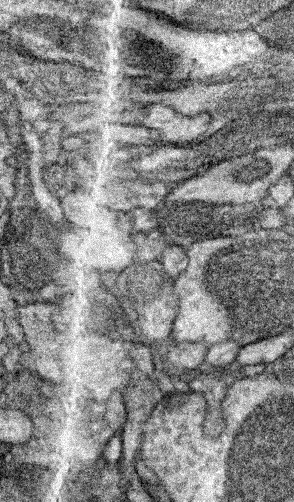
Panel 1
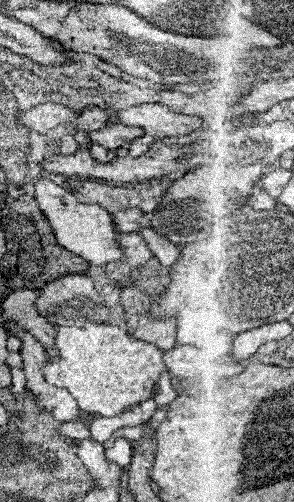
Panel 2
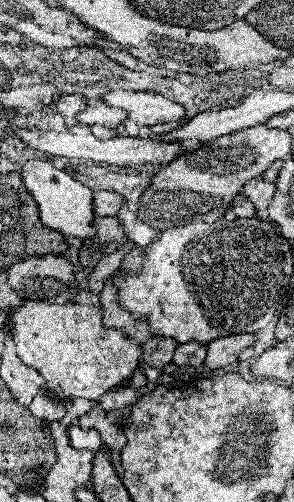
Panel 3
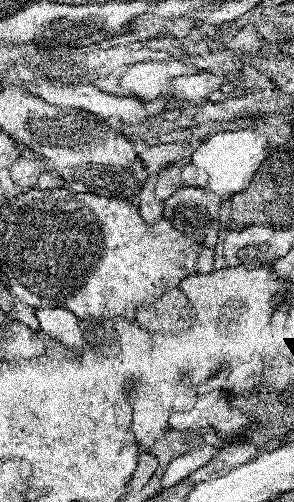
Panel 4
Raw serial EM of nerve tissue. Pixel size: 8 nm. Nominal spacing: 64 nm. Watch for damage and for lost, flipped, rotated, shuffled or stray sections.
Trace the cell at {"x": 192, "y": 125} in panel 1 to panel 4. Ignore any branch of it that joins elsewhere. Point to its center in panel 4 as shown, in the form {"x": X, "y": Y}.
{"x": 152, "y": 80}

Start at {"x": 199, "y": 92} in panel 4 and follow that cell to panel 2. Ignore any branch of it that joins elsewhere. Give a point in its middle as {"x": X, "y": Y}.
{"x": 116, "y": 136}

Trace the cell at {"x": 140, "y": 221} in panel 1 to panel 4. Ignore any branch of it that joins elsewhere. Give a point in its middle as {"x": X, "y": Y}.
{"x": 193, "y": 176}

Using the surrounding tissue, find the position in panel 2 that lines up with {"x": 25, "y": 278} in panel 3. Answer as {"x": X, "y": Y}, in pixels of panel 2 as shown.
{"x": 42, "y": 303}

